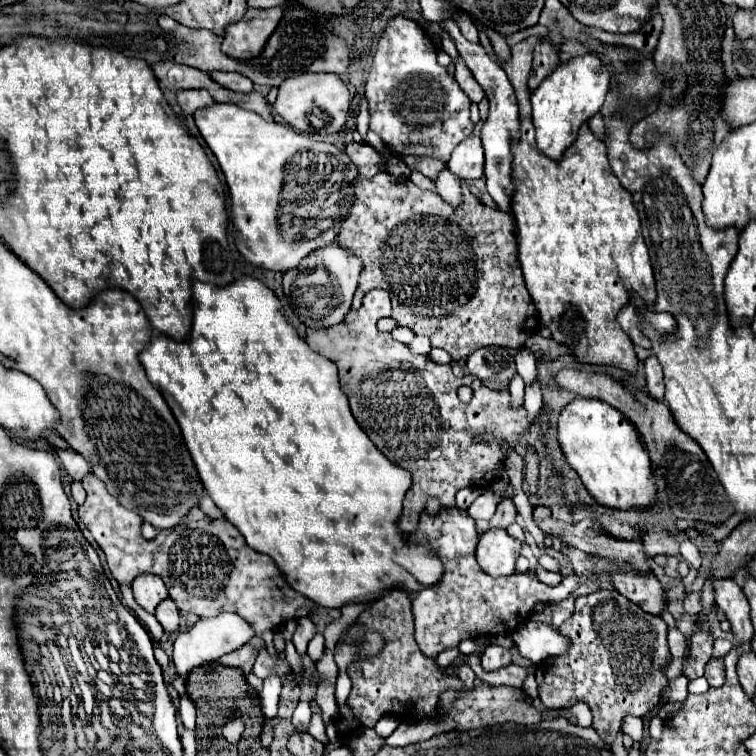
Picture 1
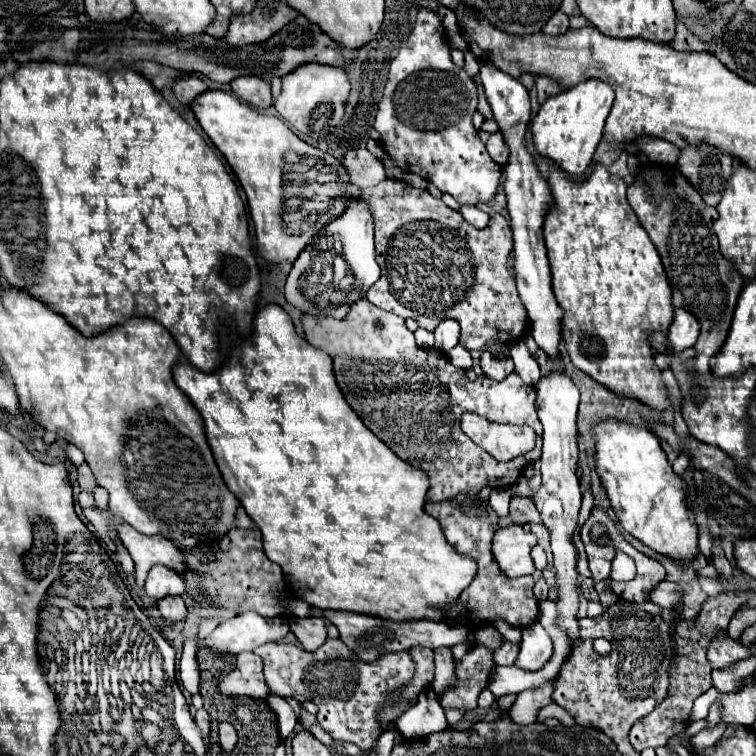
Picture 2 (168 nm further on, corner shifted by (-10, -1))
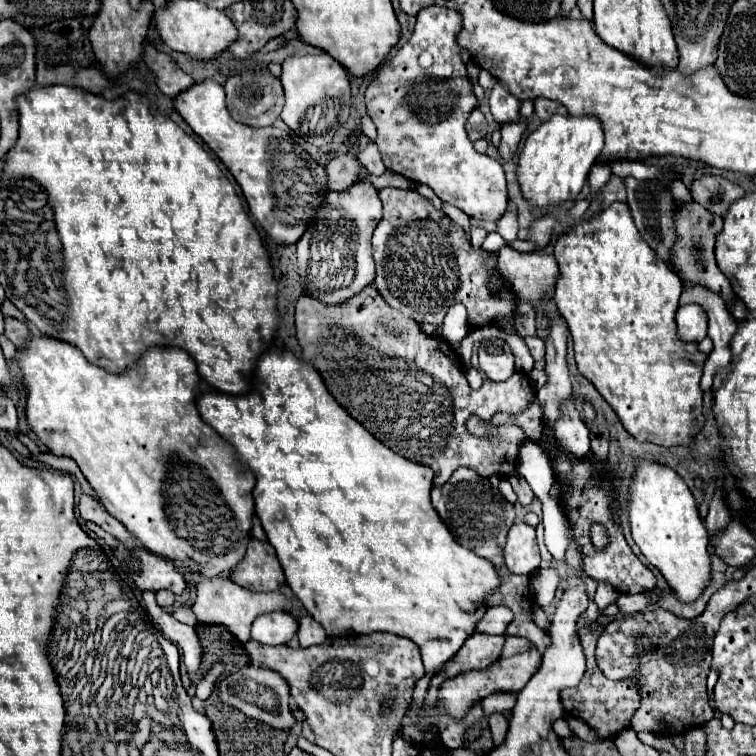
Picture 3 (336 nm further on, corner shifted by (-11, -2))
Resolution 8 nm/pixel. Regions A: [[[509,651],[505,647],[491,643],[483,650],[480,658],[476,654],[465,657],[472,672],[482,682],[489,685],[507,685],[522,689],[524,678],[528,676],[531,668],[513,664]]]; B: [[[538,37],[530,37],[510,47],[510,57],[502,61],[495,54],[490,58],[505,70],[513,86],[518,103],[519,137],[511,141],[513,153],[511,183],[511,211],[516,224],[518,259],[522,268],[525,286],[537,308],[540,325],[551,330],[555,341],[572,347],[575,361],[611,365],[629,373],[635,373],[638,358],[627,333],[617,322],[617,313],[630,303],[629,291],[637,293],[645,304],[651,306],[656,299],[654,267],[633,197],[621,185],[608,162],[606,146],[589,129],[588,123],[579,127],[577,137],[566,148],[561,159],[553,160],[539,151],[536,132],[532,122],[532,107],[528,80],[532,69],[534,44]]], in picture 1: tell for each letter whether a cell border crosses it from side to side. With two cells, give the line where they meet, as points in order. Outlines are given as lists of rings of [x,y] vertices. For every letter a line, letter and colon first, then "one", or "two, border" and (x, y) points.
A: two, border (479, 658), (480, 664), (487, 671), (511, 664)
B: one

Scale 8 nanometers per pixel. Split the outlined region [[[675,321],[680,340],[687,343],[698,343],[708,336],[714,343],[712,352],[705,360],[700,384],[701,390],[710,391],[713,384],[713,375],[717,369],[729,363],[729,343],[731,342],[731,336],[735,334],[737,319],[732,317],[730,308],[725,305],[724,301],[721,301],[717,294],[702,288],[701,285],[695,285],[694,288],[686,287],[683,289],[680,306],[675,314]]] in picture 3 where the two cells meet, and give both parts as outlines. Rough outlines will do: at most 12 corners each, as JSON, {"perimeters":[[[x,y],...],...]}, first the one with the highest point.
{"perimeters":[[[701,285],[683,289],[680,303],[707,312],[714,346],[700,386],[710,391],[717,369],[729,363],[737,319],[717,294]],[[680,303],[677,335],[687,343],[707,337],[707,312],[698,304]]]}

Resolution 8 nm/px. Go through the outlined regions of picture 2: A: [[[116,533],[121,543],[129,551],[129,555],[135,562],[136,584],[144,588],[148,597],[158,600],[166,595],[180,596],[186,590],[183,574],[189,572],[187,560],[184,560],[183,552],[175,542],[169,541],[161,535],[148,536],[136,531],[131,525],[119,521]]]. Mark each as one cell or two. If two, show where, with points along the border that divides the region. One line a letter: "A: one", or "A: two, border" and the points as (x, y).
A: two, border (181, 576), (169, 566), (156, 564), (147, 573), (144, 587)

